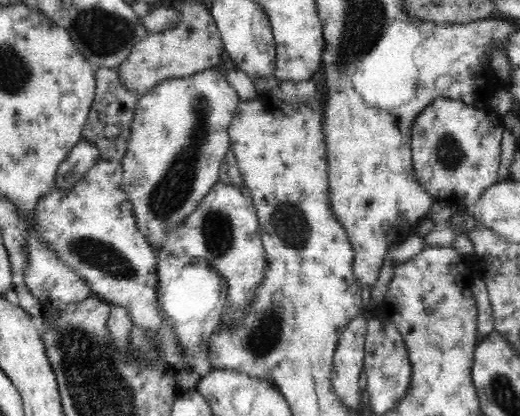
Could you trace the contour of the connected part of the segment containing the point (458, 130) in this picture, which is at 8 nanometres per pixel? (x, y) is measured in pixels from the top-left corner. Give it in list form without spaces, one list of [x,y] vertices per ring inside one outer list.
[[[435,98],[423,109],[411,127],[414,176],[434,196],[450,208],[472,208],[483,191],[498,182],[504,122],[492,108],[475,108],[451,98]]]

